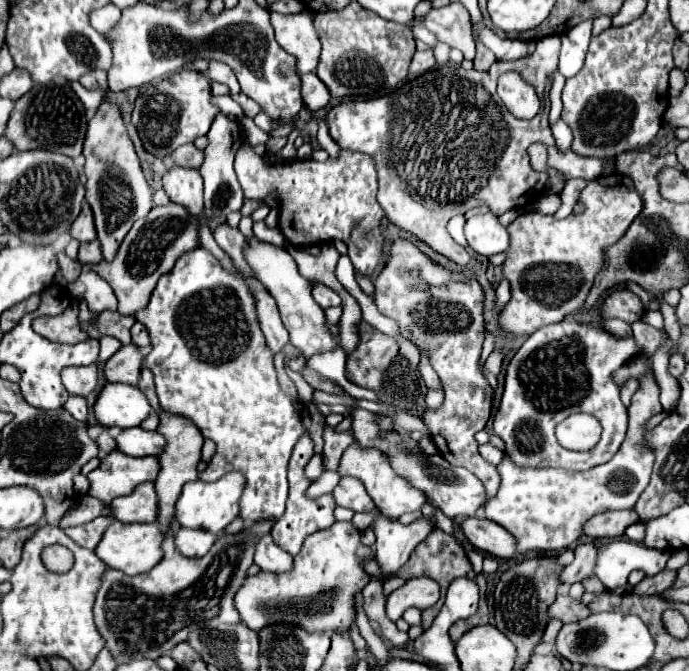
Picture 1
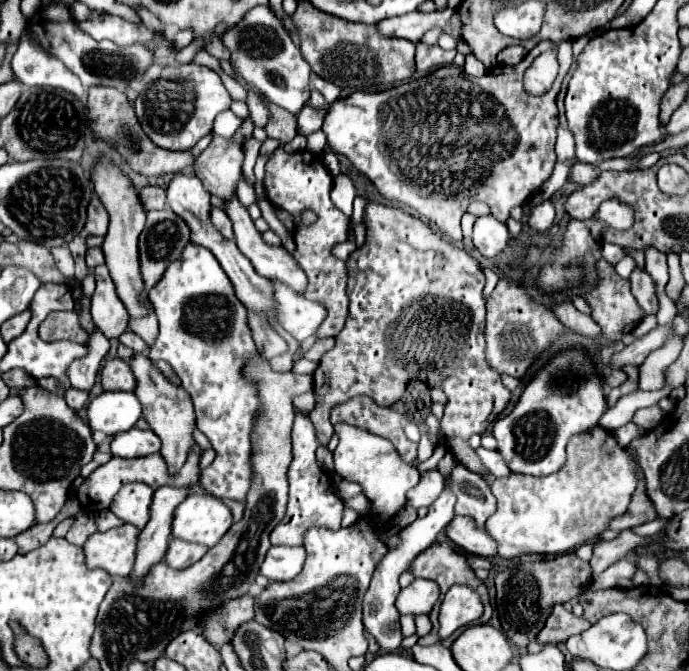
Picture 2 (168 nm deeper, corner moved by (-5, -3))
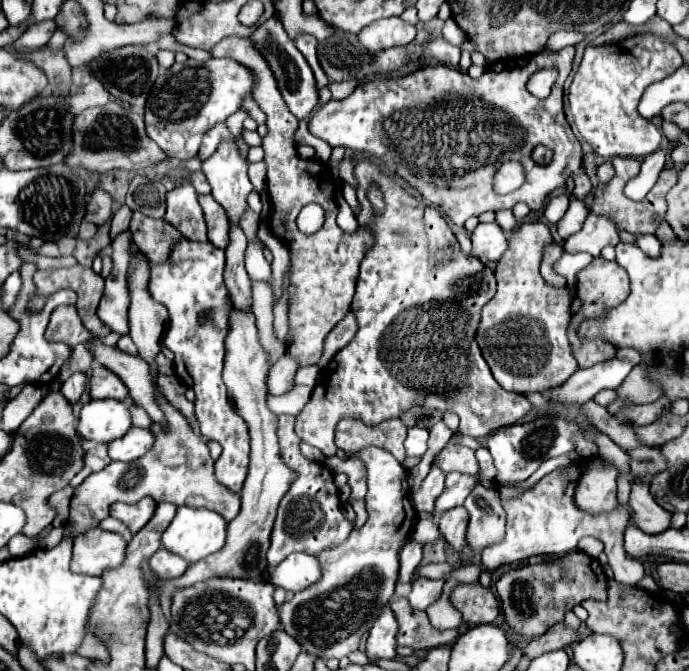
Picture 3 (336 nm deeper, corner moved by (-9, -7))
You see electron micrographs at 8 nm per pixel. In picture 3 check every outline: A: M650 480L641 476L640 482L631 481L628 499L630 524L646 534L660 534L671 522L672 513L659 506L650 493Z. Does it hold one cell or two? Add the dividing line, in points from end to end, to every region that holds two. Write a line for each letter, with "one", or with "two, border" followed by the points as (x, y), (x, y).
A: one

